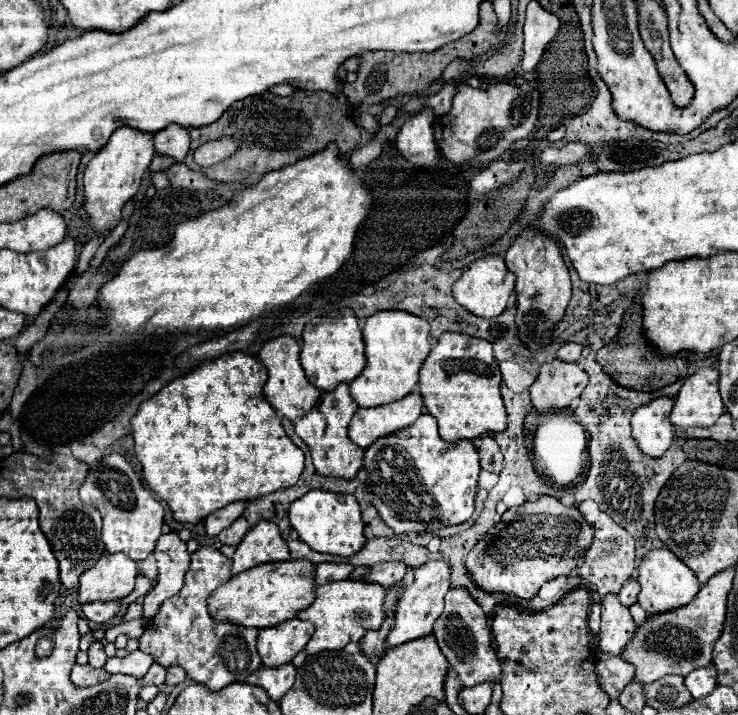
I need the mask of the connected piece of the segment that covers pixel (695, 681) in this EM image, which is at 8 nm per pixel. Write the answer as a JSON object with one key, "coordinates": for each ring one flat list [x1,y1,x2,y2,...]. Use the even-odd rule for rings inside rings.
{"coordinates":[[712,665,708,667,700,667,700,669,694,669,692,673,686,675,686,687,690,691,690,695,694,699,700,699,700,697,706,697,714,691,716,687,716,669]]}

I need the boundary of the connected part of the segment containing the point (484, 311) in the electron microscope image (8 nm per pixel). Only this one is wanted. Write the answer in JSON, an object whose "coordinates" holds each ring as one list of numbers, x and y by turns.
{"coordinates":[[484,255,480,259,476,259,462,273,462,277,452,287,452,295,464,309,474,311,474,315,496,317,508,307,514,285,516,285,516,275,512,271,508,271,508,267,504,263,504,257,502,255]]}

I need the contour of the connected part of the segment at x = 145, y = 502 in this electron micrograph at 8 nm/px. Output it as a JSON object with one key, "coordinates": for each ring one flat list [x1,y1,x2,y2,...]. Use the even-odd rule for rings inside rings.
{"coordinates":[[110,453,102,459,100,467,92,467,78,489,82,503,94,505,102,515,102,541,108,553,124,553,130,559,146,559,162,535,164,509,152,491,144,489,142,481,120,453]]}

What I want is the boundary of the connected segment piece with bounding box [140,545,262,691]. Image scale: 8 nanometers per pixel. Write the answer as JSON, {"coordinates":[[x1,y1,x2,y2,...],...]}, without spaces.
{"coordinates":[[202,545,196,553,192,553,184,587,160,605,158,613,140,637,140,651,150,653,158,665,180,665,188,679,206,685,210,691,220,691,230,683,244,681,252,671,256,671,256,667,262,665,256,651,258,629,230,621,216,621,208,611,208,597,232,577,230,567,232,561,224,557,220,549]]}

